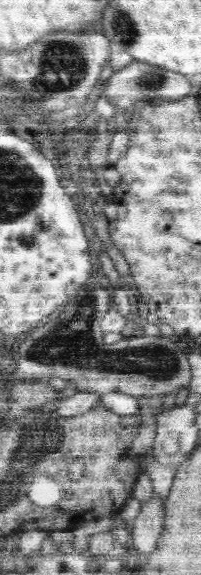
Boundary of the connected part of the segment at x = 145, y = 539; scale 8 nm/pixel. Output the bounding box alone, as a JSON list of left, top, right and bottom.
[129,492,165,559]

